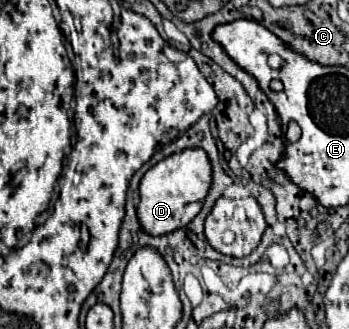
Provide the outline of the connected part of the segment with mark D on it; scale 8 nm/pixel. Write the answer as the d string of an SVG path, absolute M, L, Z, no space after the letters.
M187 148L183 152L167 156L165 160L149 168L139 186L141 202L137 206L137 216L143 224L143 230L151 232L153 236L161 236L185 228L199 214L211 184L213 168L203 148Z

